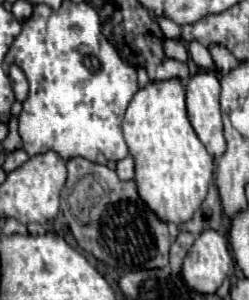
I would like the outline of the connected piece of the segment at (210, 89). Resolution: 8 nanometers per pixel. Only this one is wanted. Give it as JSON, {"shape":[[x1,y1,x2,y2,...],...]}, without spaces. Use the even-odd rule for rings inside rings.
{"shape":[[196,73,186,83,186,107,190,125,214,159,226,151,218,97,220,81,212,73]]}

